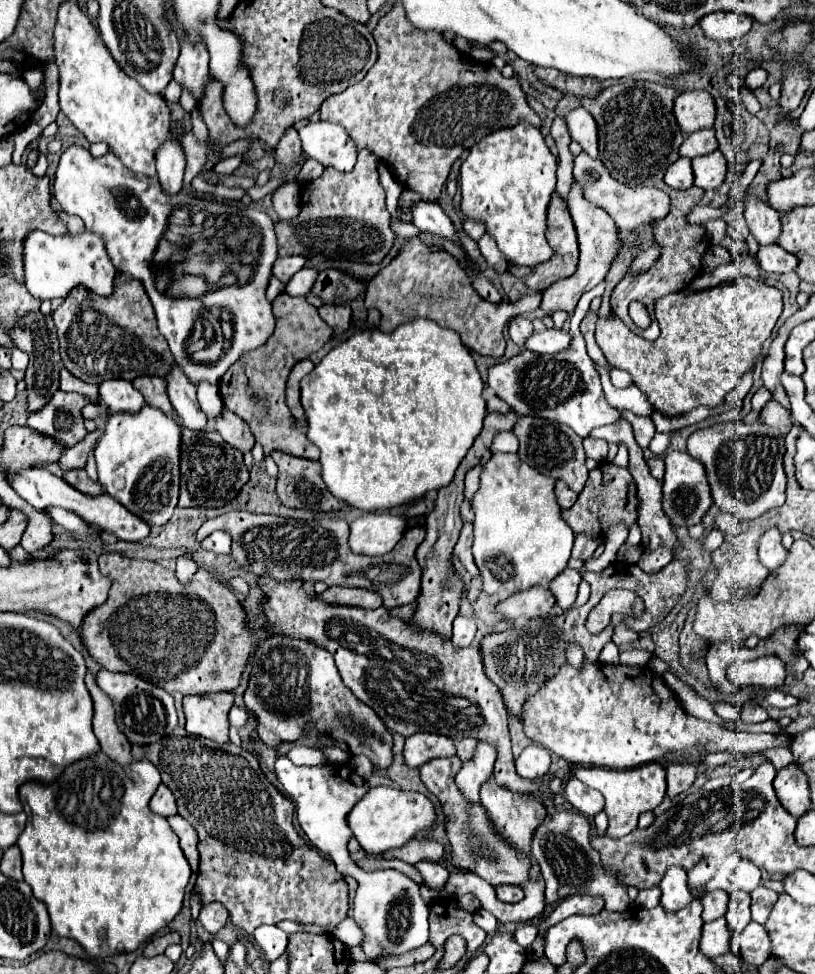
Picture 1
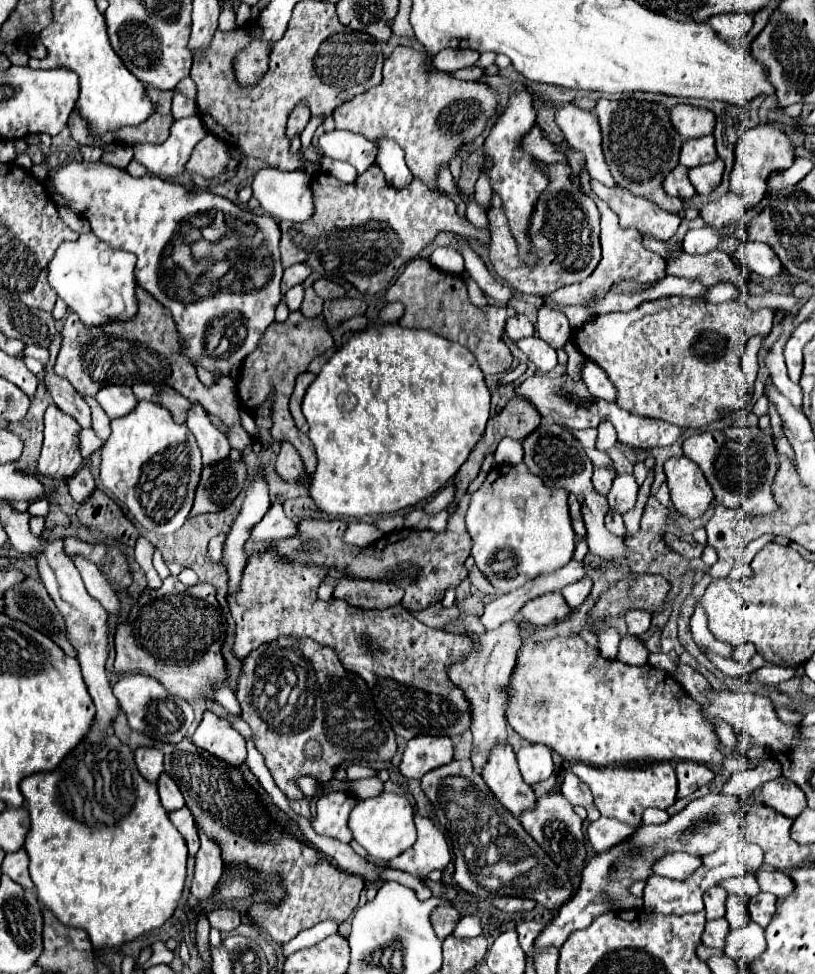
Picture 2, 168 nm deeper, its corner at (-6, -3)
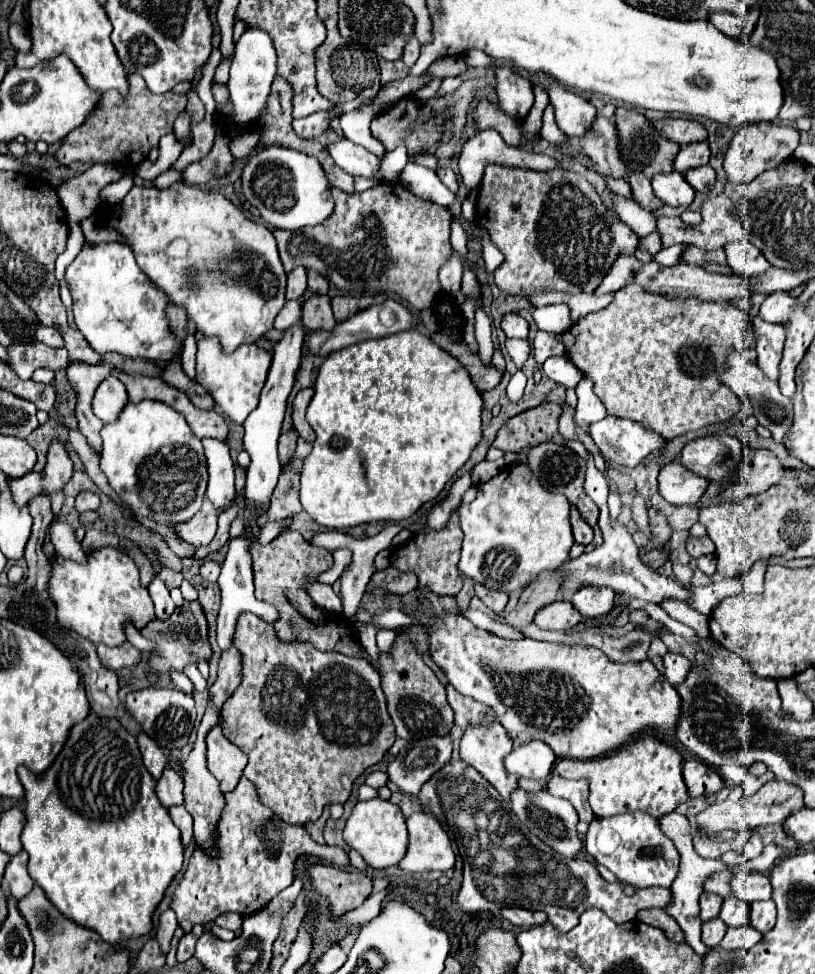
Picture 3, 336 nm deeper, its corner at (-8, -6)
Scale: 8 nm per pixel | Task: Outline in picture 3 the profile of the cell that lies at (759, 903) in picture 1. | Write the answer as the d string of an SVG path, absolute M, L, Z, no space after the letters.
M773 900L753 902L751 904L751 924L761 934L769 932L775 926L775 902Z

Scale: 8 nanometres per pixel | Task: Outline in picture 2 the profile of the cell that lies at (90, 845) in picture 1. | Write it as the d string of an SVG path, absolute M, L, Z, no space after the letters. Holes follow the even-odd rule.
M93 727L87 739L73 749L55 771L29 775L19 785L31 815L25 851L31 859L29 873L39 893L39 901L63 925L87 931L93 947L97 949L121 947L123 943L161 927L173 915L181 899L187 877L187 847L185 839L173 827L167 811L159 803L155 783L161 773L163 753L159 749L141 747L137 749L133 761L133 753L121 745L115 735L97 731ZM85 755L93 755L89 765ZM103 765L109 769L105 771ZM87 773L91 775L89 779L85 779ZM95 773L101 775L99 785L95 785ZM139 773L145 775L147 781Z

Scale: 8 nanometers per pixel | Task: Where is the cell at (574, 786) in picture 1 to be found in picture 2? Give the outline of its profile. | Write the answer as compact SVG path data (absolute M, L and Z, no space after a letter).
M571 771L565 773L563 777L563 785L561 785L561 795L571 803L571 805L581 805L587 809L587 819L595 821L597 817L601 817L599 809L593 803L593 795L589 791L589 787Z

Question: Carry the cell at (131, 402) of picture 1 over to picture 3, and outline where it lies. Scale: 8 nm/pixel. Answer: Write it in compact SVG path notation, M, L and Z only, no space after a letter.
M113 376L105 378L99 384L99 388L95 390L93 402L91 402L95 416L101 418L105 424L113 422L119 416L119 412L123 410L125 404L127 404L125 386L117 378L113 378Z

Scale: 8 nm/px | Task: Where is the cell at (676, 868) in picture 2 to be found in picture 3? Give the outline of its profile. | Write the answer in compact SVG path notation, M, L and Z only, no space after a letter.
M625 812L611 818L595 818L587 832L587 852L607 866L621 884L633 888L663 886L669 888L679 870L679 852L673 842L661 832L659 820L647 812Z

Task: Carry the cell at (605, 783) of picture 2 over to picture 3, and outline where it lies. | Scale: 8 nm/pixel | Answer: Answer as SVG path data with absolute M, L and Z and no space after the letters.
M645 734L637 742L625 744L619 750L613 750L599 758L591 760L561 758L555 762L555 772L563 778L589 780L591 788L589 804L595 816L599 818L623 814L627 810L647 810L647 814L655 814L655 818L661 818L673 812L679 804L689 800L689 792L681 774L681 764L683 758L677 748Z

